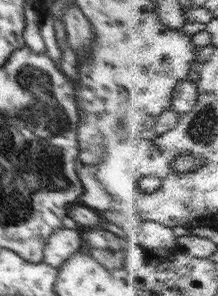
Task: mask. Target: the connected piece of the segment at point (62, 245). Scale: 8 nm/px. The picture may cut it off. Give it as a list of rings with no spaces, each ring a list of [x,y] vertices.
[[[61,227],[49,235],[43,249],[43,261],[56,269],[83,245],[82,235],[76,229]]]

